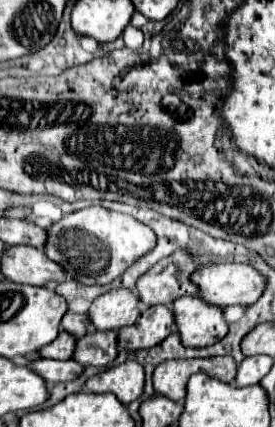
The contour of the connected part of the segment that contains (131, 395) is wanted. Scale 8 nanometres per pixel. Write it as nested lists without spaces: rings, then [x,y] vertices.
[[[125,361],[101,375],[91,377],[85,383],[85,391],[91,393],[113,393],[123,405],[137,401],[143,395],[145,371],[137,361]]]

